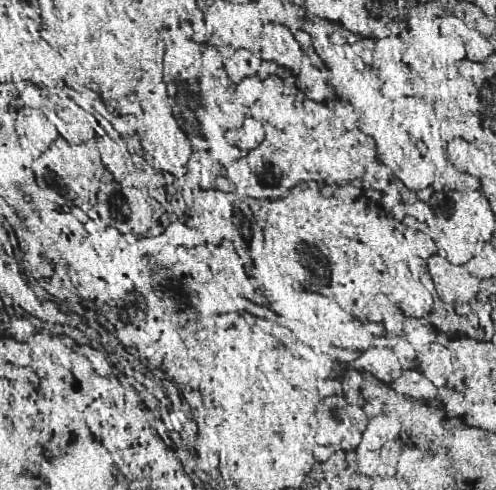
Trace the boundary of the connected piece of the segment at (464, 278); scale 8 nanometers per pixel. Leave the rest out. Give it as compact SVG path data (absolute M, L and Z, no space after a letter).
M438 253L428 257L426 263L434 279L436 293L448 307L470 303L478 297L478 283L464 267L452 265L448 259L444 259Z

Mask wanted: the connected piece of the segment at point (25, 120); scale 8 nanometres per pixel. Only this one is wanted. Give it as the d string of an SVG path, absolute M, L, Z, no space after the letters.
M22 107L18 111L16 133L18 133L20 145L34 155L48 149L48 145L58 137L58 131L54 129L54 125L46 119L46 115L40 109L34 109L34 107Z

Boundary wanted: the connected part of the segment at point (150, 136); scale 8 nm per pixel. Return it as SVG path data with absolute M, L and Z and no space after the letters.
M140 83L136 89L136 97L140 97L140 105L144 109L144 117L142 117L142 121L138 121L136 133L140 135L140 145L142 145L146 163L152 165L154 169L166 171L170 175L182 175L186 171L188 157L192 155L192 147L190 147L184 131L178 127L178 123L172 117L172 109L170 109L168 97L166 97L166 85L164 83L158 83L158 85Z

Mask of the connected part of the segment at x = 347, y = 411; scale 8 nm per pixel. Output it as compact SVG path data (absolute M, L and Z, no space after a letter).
M332 395L322 399L316 421L316 441L320 445L352 451L360 443L368 415L362 407L348 403L342 395Z

